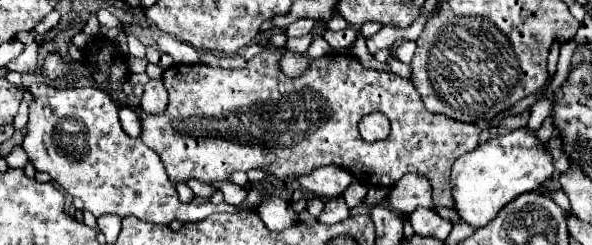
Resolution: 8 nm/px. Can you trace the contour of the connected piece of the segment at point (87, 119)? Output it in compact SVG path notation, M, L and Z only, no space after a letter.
M42 82L28 88L36 100L30 106L28 132L24 136L24 150L36 170L50 174L50 178L68 194L84 202L84 210L96 218L102 214L136 216L144 222L170 224L172 220L196 222L214 212L256 210L264 192L252 188L240 206L230 204L182 204L176 186L168 180L160 156L150 150L140 138L130 138L118 120L118 106L100 88L66 88L58 90Z

